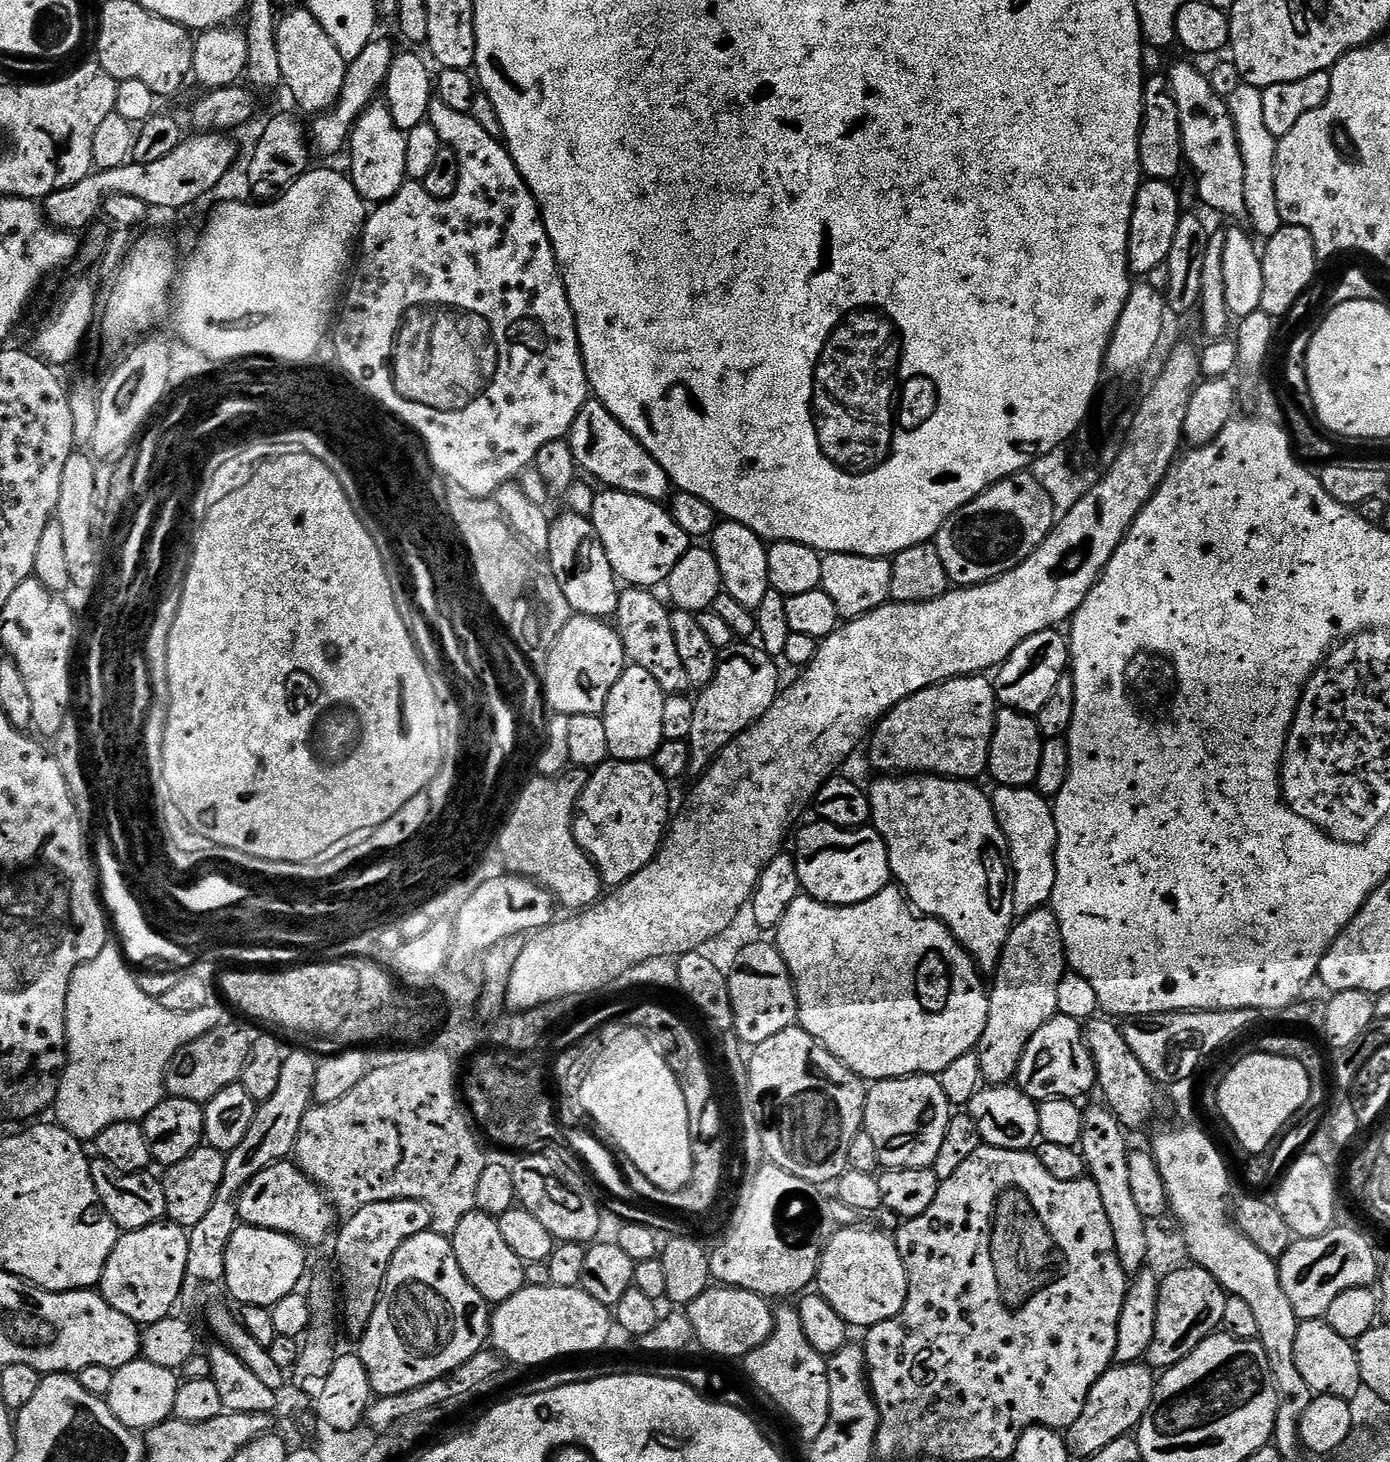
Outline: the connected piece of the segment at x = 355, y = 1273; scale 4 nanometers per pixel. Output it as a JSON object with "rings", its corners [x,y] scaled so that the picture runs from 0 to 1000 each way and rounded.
{"rings":[[[281,821],[281,822],[266,823],[253,830],[250,836],[244,841],[241,846],[242,860],[245,888],[246,890],[246,904],[254,915],[261,914],[268,900],[273,884],[276,881],[277,873],[286,853],[291,849],[307,843],[311,838],[311,829],[308,824],[301,821]]]}

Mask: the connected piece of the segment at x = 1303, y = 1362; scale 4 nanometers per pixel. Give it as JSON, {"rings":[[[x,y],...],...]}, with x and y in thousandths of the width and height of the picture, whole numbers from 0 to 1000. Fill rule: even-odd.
{"rings":[[[955,902],[936,903],[934,915],[931,915],[931,932],[937,943],[940,943],[940,948],[942,948],[945,953],[962,955],[973,959],[980,952],[976,920],[973,917],[965,915],[963,910],[956,907]]]}

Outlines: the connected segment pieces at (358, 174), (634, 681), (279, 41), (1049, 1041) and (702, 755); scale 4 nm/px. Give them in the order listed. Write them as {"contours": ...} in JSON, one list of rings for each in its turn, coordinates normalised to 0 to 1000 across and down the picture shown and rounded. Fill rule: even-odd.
{"contours":[[[[268,70],[256,82],[252,94],[253,118],[252,122],[258,133],[265,140],[281,137],[292,126],[292,90],[284,85],[279,72]]],[[[455,453],[450,456],[445,466],[442,466],[442,472],[439,472],[433,488],[436,494],[436,505],[439,507],[437,516],[440,520],[466,521],[470,519],[475,510],[478,508],[476,502],[476,483],[478,475],[476,469],[466,458]]],[[[220,4],[205,8],[199,18],[199,31],[204,60],[207,60],[210,68],[219,77],[231,78],[240,74],[249,56],[251,42],[243,37],[243,31],[237,29],[237,23],[232,21],[232,15]]],[[[760,694],[738,715],[735,726],[731,733],[730,741],[741,752],[774,752],[788,744],[788,723],[783,716],[781,704],[778,698]]],[[[530,439],[527,441],[526,443],[520,444],[519,451],[516,453],[515,456],[515,462],[511,467],[509,468],[507,471],[503,474],[504,477],[500,477],[499,481],[501,482],[501,485],[499,486],[499,497],[496,497],[496,502],[495,503],[495,506],[497,510],[497,527],[501,529],[506,529],[506,526],[509,525],[510,523],[512,522],[513,520],[517,517],[518,514],[522,512],[524,508],[529,503],[533,503],[535,500],[537,500],[540,495],[544,495],[544,493],[547,492],[550,488],[551,486],[554,486],[554,483],[557,481],[559,477],[560,474],[562,473],[563,467],[561,468],[561,460],[558,458],[559,452],[553,446],[550,445],[549,443],[545,442],[541,439]]]]}

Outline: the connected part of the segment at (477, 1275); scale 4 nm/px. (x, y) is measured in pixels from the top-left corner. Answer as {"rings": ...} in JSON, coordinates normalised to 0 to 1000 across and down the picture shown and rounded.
{"rings":[[[345,828],[335,830],[335,833],[329,836],[329,841],[327,841],[324,847],[327,860],[329,860],[329,866],[332,866],[332,871],[335,871],[338,880],[341,880],[341,882],[344,882],[344,885],[347,885],[352,893],[360,893],[378,881],[378,865],[373,860],[373,858],[370,858],[370,855],[367,855],[364,847],[361,847],[358,832],[351,832]]]}

